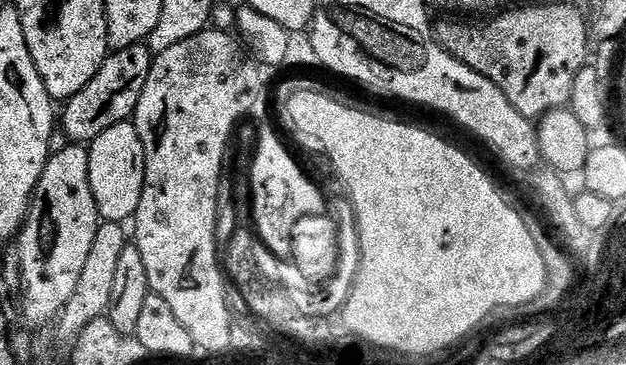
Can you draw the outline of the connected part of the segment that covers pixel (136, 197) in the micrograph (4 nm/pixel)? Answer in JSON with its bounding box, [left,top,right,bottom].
[89,121,146,220]

